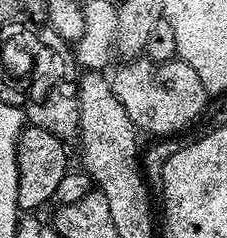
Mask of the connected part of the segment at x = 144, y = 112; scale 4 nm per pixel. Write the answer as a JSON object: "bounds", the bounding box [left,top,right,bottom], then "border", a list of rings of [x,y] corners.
{"bounds":[113,58,209,136],"border":[[[135,58],[113,76],[113,87],[125,114],[129,114],[140,133],[152,132],[155,136],[171,136],[187,128],[203,112],[209,93],[201,82],[197,70],[178,58],[154,64],[146,58]]]}

